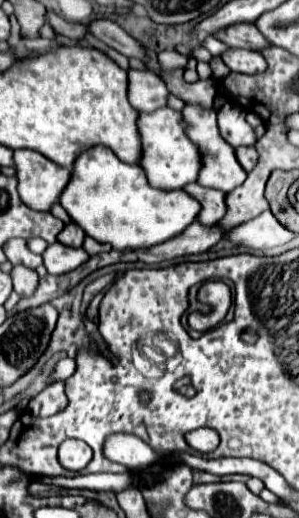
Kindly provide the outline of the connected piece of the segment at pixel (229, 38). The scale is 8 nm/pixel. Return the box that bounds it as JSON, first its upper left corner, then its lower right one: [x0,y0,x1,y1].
[216,23,272,51]

